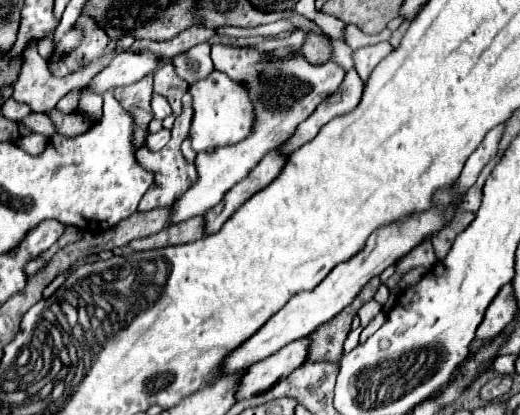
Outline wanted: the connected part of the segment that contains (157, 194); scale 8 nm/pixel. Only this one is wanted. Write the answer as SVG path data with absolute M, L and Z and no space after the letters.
M186 93L182 97L182 112L177 116L173 128L171 128L171 140L167 142L165 148L161 148L159 152L151 152L147 146L137 150L137 160L139 164L143 164L145 168L155 172L155 184L153 188L149 188L139 204L139 210L153 210L153 208L161 208L161 206L169 206L173 204L173 200L177 200L179 196L183 196L197 180L197 168L193 162L187 162L183 152L181 152L181 144L189 134L189 126L191 126L191 116L193 116L193 108L191 108L191 96Z

